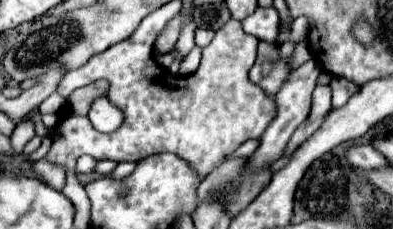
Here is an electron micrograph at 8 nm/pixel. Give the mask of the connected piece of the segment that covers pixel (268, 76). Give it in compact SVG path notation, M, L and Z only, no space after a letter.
M259 42L257 60L249 72L249 80L263 88L267 96L275 96L283 82L289 78L291 70L285 60L279 58L277 44L271 42Z

